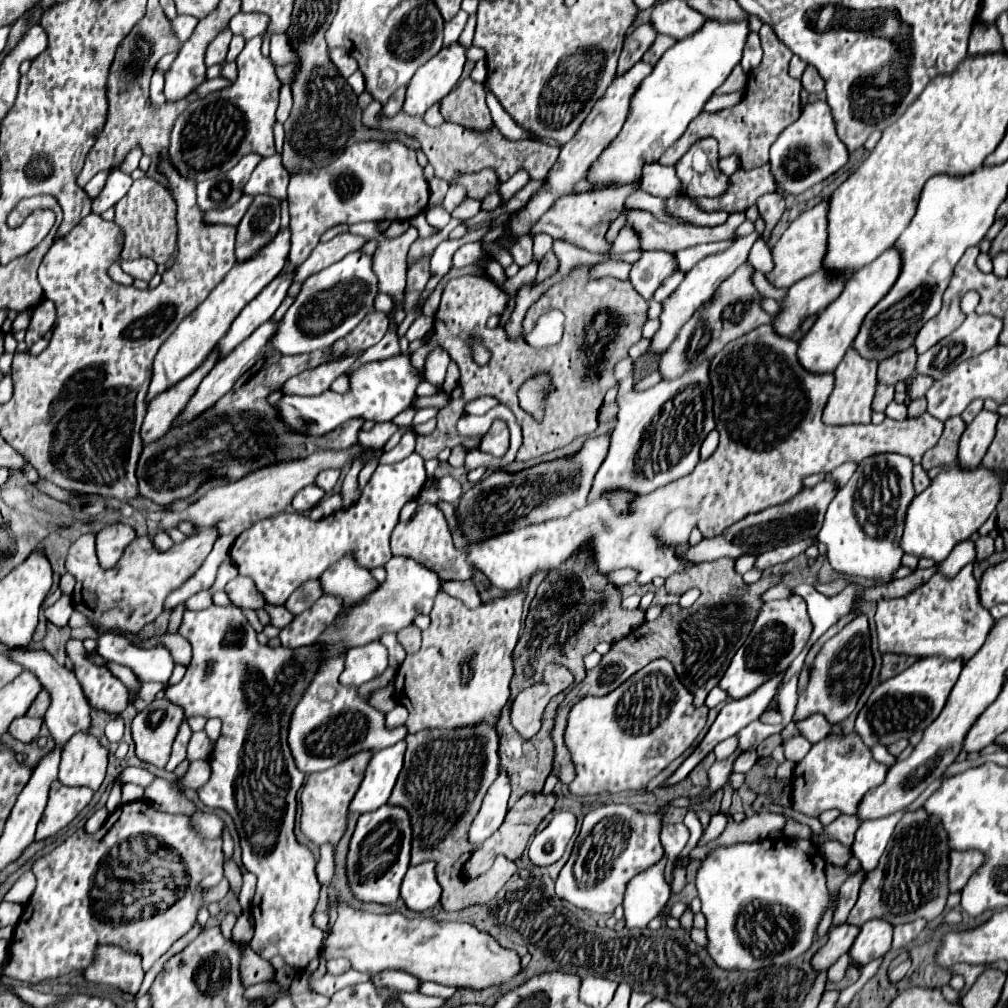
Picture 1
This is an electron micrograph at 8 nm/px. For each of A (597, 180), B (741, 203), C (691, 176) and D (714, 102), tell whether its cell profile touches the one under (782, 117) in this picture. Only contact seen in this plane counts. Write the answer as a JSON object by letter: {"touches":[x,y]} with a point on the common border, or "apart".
{"A":{"touches":[680,136]},"B":{"touches":[754,168]},"C":{"touches":[701,139]},"D":{"touches":[725,107]}}

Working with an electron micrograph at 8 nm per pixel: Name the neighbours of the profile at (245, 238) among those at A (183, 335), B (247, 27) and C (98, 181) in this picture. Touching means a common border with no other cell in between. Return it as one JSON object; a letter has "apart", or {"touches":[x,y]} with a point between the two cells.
{"A":{"touches":[260,249]},"B":"apart","C":"apart"}

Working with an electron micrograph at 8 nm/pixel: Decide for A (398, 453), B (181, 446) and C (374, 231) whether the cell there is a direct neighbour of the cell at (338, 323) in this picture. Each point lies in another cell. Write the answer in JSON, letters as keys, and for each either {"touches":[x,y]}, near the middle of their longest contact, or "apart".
{"A":"apart","B":{"touches":[294,354]},"C":{"touches":[375,274]}}

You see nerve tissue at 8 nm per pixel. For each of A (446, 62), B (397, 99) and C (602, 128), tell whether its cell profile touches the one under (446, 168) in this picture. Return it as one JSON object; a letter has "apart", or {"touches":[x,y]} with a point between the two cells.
{"A":{"touches":[411,115]},"B":{"touches":[385,115]},"C":{"touches":[553,164]}}

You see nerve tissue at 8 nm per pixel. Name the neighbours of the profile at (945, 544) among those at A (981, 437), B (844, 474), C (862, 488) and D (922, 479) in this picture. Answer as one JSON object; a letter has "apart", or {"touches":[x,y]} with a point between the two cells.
{"A":{"touches":[967,470]},"B":"apart","C":{"touches":[904,525]},"D":{"touches":[924,488]}}

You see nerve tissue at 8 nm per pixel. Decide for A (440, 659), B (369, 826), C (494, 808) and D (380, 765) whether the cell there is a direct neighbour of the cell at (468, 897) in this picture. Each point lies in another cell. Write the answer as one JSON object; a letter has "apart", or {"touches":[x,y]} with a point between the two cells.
{"A":{"touches":[452,729]},"B":{"touches":[410,827]},"C":{"touches":[479,809]},"D":{"touches":[400,771]}}

